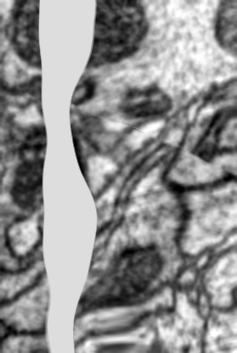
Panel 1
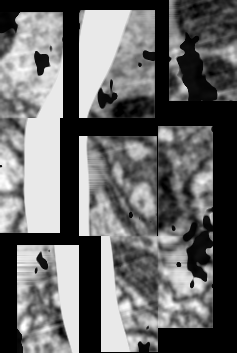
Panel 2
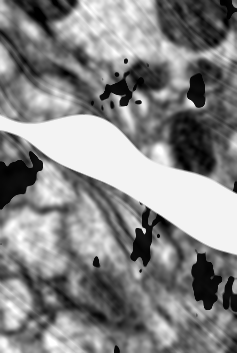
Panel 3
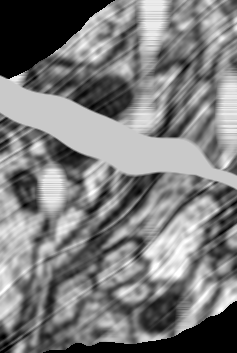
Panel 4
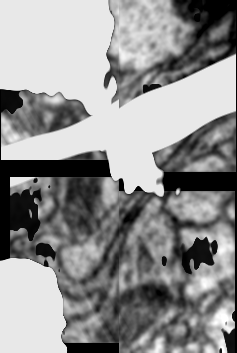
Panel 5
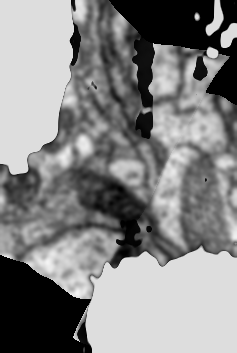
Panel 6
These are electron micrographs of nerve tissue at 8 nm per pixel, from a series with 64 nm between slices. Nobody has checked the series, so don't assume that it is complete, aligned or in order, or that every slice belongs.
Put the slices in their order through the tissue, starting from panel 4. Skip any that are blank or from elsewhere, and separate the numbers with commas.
4, 3, 1, 5, 2, 6

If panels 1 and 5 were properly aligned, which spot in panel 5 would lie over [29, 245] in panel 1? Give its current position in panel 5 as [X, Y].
[85, 266]

